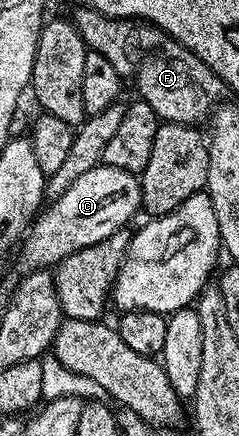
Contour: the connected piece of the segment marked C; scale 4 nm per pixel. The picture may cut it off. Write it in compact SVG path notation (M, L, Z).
M111 165L92 167L64 195L53 198L33 218L18 253L19 274L49 270L84 247L92 247L108 235L123 232L142 209L142 182L128 171Z

